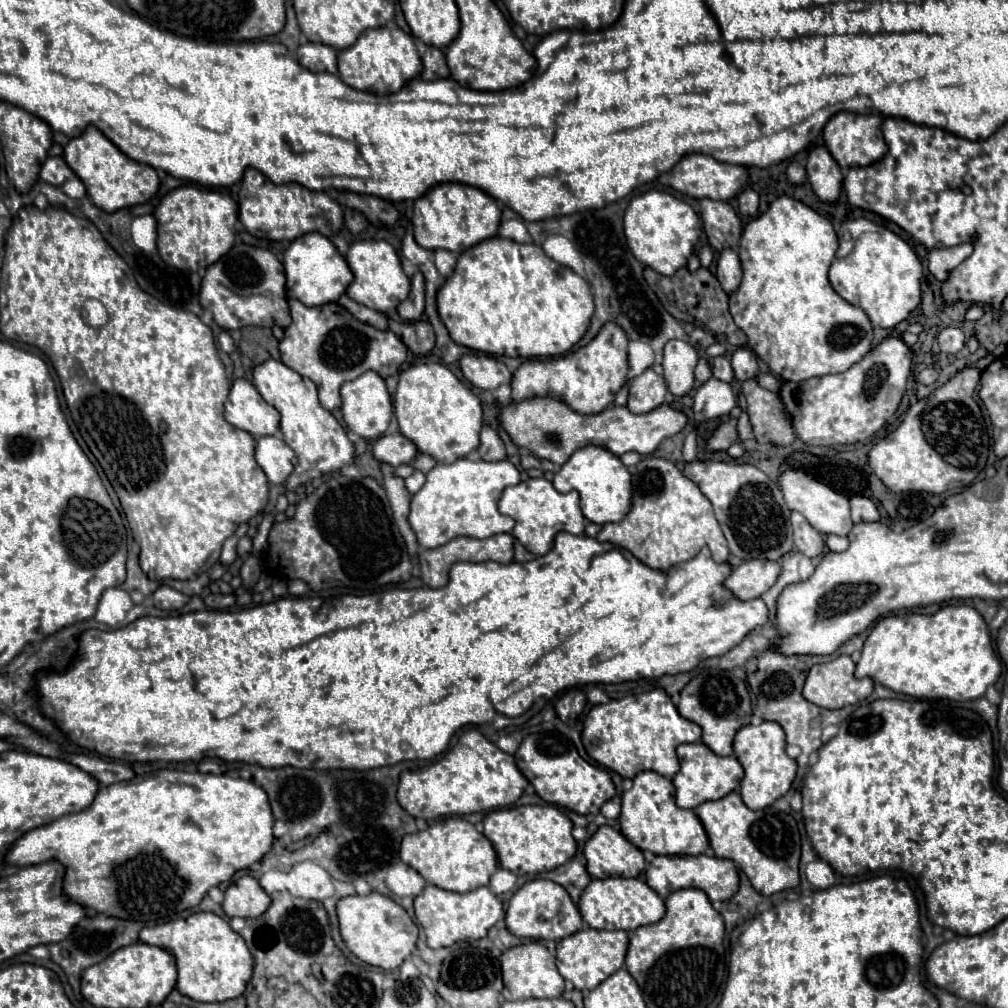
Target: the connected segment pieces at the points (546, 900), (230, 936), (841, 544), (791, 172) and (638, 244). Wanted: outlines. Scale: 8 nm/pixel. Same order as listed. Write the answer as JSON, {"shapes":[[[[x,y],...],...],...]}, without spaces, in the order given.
{"shapes":[[[[531,880],[525,882],[509,900],[507,906],[507,916],[505,916],[505,924],[507,930],[519,938],[533,938],[533,940],[561,940],[565,936],[575,934],[577,930],[581,930],[583,920],[581,914],[577,910],[577,906],[573,904],[573,900],[569,898],[567,890],[551,880]]],[[[199,912],[187,918],[171,920],[153,928],[143,928],[139,940],[169,950],[177,964],[177,990],[195,1002],[227,1002],[239,998],[253,974],[253,956],[243,938],[231,930],[227,920],[213,912]]],[[[827,536],[825,538],[825,544],[831,552],[843,552],[847,546],[849,546],[849,540],[847,538],[841,538],[841,536]]],[[[791,162],[787,166],[787,180],[791,184],[803,184],[807,180],[807,174],[805,174],[805,168],[799,164],[799,162]]],[[[659,190],[635,196],[625,210],[623,222],[627,246],[633,256],[663,276],[673,276],[679,268],[683,268],[701,238],[701,220],[695,210],[682,199]]]]}

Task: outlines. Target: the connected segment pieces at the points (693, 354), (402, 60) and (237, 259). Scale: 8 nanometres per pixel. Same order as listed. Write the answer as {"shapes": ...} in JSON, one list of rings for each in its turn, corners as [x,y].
{"shapes":[[[[669,340],[665,344],[665,358],[663,358],[663,376],[667,388],[673,396],[687,394],[693,384],[693,370],[699,362],[697,350],[683,340]]],[[[381,26],[365,30],[353,46],[341,50],[337,56],[337,68],[341,80],[351,88],[373,94],[391,94],[397,92],[403,84],[407,84],[407,80],[413,80],[417,74],[421,74],[423,66],[411,36],[407,36],[397,26]]],[[[235,244],[223,258],[207,268],[201,282],[199,304],[213,312],[213,320],[223,330],[243,326],[281,326],[285,330],[291,324],[283,264],[273,252],[249,244]]]]}

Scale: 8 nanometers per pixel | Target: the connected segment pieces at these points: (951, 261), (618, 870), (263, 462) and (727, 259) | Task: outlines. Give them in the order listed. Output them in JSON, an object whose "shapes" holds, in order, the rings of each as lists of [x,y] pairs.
{"shapes":[[[[974,239],[961,244],[961,246],[953,246],[953,248],[941,248],[941,250],[931,250],[929,252],[929,272],[939,280],[945,282],[949,272],[959,266],[971,252],[974,250]]],[[[601,826],[585,842],[583,854],[591,878],[639,876],[647,866],[643,852],[611,826]]],[[[281,436],[259,438],[255,458],[271,484],[283,484],[297,464],[295,452],[283,442]]],[[[725,248],[719,252],[719,260],[717,260],[717,278],[723,286],[723,290],[729,294],[733,292],[739,284],[741,284],[741,262],[739,256],[733,248]]]]}

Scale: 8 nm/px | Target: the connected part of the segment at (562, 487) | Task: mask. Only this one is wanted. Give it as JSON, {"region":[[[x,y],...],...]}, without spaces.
{"region":[[[589,444],[577,450],[555,474],[553,486],[559,492],[577,490],[581,496],[583,516],[595,524],[621,522],[631,510],[631,474],[627,466],[619,460],[619,456],[615,456],[613,452],[601,446]]]}

